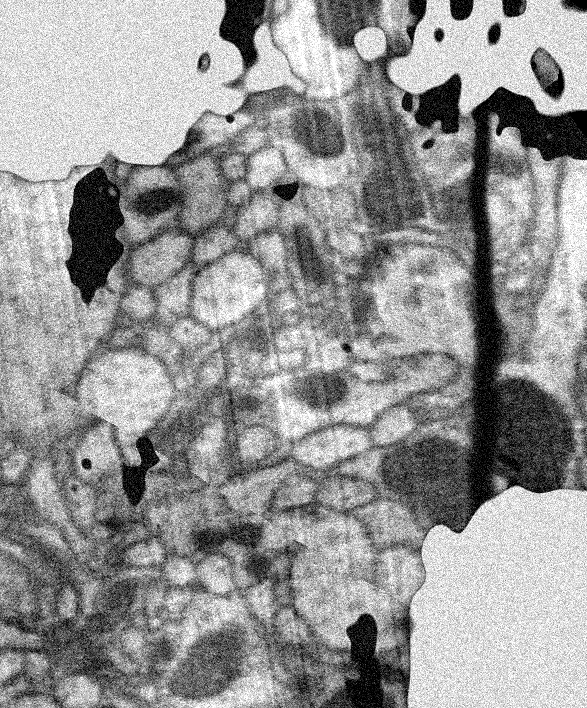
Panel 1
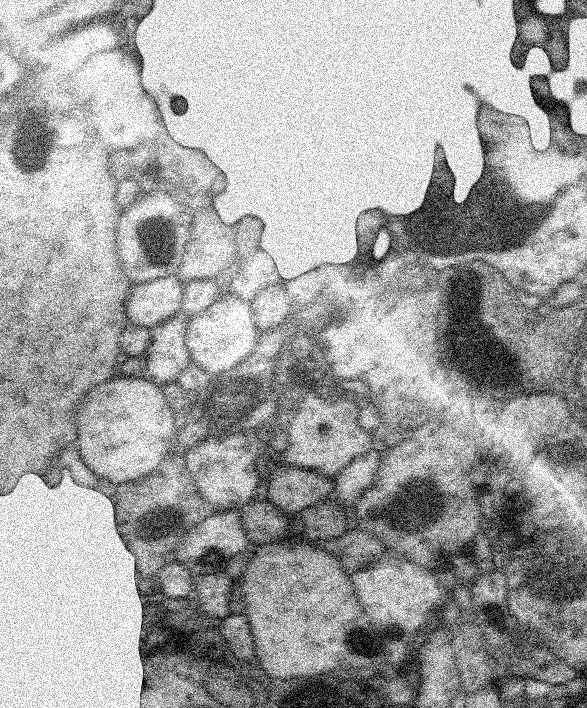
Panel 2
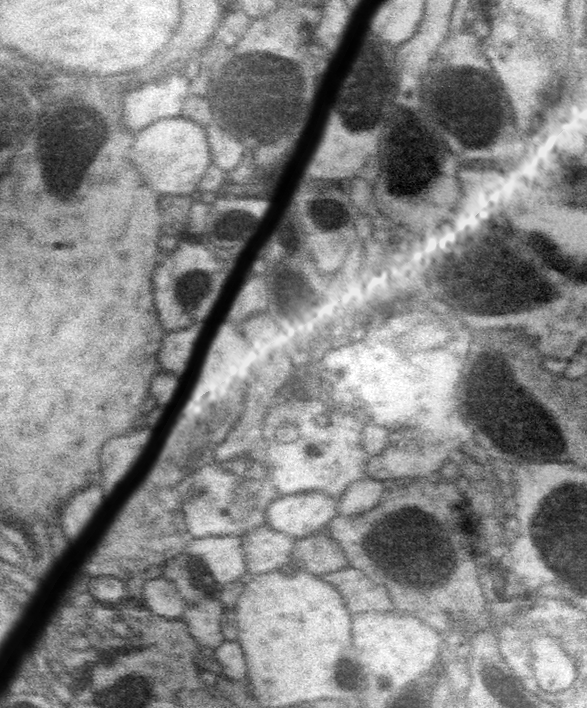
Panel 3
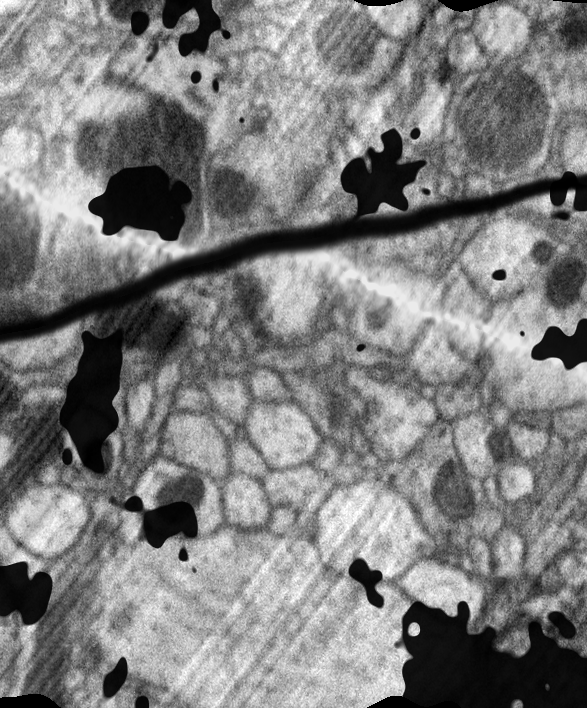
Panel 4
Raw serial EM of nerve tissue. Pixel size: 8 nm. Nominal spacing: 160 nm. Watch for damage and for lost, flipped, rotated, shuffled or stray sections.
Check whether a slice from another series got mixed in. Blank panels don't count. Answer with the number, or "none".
none

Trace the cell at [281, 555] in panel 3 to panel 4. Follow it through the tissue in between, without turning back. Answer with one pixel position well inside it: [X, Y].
[454, 400]

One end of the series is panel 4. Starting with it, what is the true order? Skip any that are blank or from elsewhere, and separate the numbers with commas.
4, 2, 3, 1

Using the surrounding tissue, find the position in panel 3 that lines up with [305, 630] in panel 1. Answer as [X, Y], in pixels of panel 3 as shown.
[253, 664]

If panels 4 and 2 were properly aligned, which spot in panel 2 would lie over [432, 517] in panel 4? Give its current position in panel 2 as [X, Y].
[137, 498]

